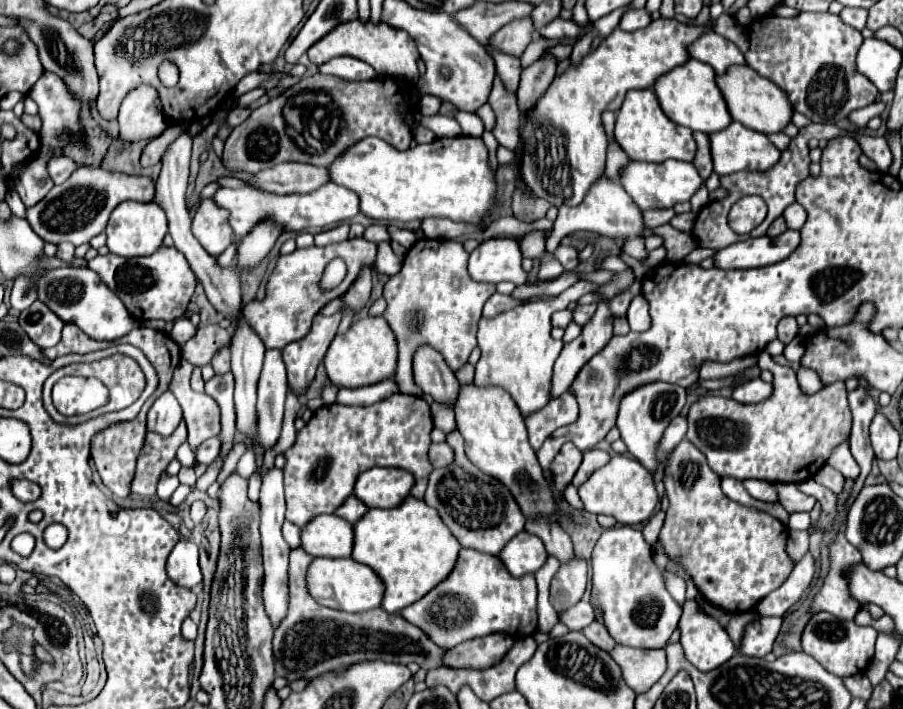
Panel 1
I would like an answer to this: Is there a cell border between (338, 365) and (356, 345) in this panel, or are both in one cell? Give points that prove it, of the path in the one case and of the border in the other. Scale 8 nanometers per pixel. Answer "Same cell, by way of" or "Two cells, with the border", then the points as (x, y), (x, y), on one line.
Same cell, by way of (346, 355)

